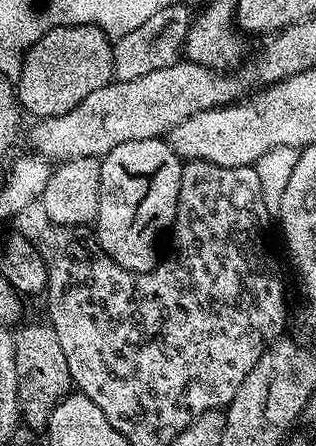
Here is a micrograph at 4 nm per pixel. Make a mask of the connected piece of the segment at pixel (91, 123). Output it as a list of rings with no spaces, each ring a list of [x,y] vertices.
[[[176,62],[161,70],[153,70],[153,74],[133,78],[133,82],[112,79],[110,84],[101,86],[101,90],[93,90],[93,94],[85,98],[85,102],[77,102],[77,106],[73,106],[68,112],[36,119],[31,128],[31,144],[35,147],[32,149],[48,162],[62,162],[90,156],[102,158],[109,154],[109,150],[130,140],[154,140],[177,122],[193,114],[236,103],[240,99],[239,91],[242,90],[243,84],[237,77],[226,76],[227,74],[223,70],[206,68],[203,64]]]

